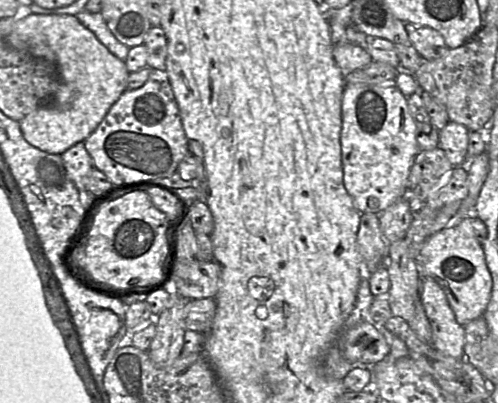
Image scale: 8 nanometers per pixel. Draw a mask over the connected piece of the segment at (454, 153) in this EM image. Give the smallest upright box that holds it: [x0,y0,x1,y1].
[439,121,469,166]

